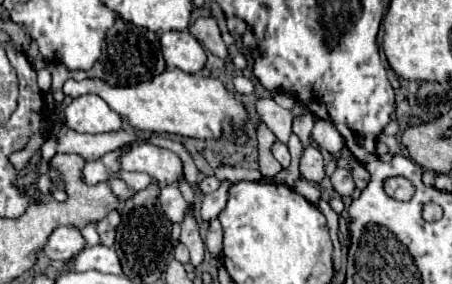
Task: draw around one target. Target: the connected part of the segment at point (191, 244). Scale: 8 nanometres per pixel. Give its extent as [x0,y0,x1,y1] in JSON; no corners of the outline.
[181,217,205,267]

